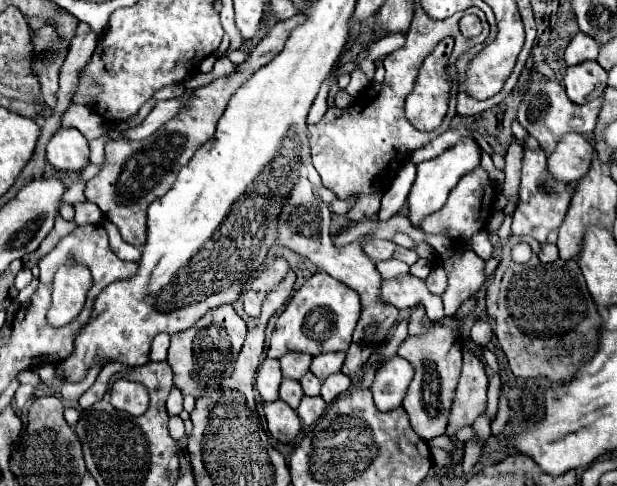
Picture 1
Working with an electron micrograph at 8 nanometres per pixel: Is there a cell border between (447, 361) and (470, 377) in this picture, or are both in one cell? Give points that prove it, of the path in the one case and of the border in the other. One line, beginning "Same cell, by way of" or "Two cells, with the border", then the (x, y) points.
Two cells, with the border (445, 434), (445, 432), (447, 431), (449, 414), (452, 406), (452, 401), (454, 398), (454, 393), (460, 378), (461, 368), (463, 365), (463, 355)

